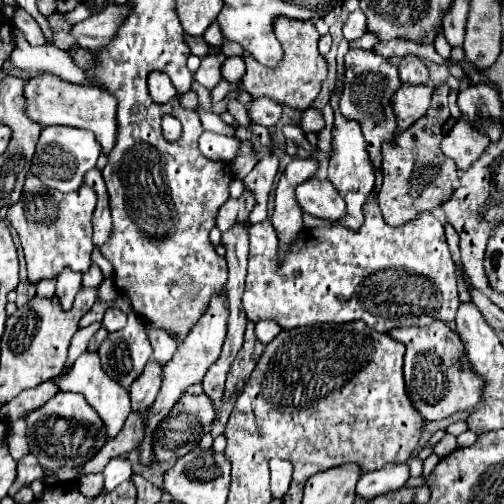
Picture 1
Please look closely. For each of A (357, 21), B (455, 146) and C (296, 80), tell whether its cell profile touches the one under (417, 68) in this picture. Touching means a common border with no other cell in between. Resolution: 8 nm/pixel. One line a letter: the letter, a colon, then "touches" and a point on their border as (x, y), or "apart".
A: apart
B: apart
C: apart

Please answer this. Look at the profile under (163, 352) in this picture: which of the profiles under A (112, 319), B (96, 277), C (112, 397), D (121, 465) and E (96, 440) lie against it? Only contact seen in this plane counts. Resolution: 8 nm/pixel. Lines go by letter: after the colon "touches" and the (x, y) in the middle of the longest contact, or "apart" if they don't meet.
A: apart
B: apart
C: apart
D: apart
E: apart

